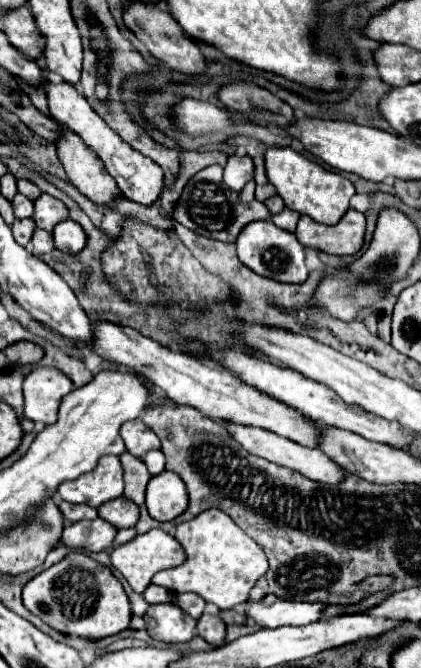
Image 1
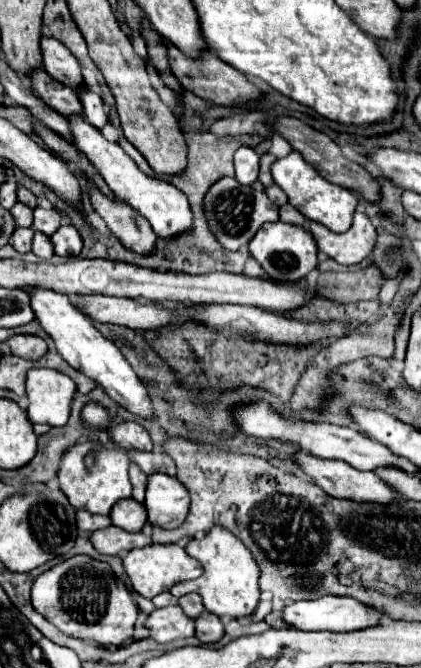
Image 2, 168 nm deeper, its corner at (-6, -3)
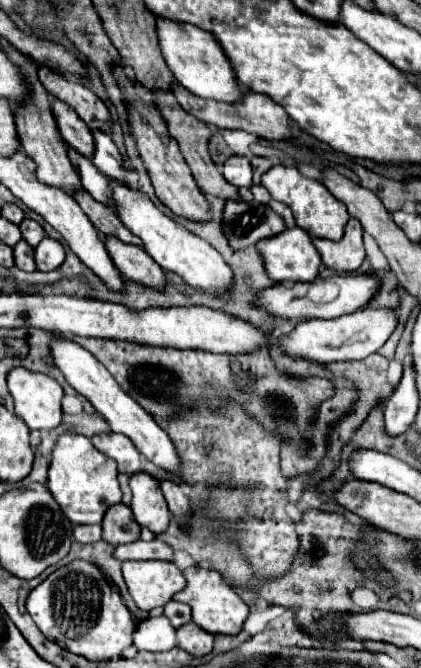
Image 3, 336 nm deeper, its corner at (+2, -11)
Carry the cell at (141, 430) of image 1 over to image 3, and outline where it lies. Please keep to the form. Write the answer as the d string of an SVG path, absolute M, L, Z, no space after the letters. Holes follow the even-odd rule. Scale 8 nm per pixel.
M100 433L92 437L92 443L100 453L112 457L118 463L120 473L132 475L140 471L140 453L128 437L120 433Z

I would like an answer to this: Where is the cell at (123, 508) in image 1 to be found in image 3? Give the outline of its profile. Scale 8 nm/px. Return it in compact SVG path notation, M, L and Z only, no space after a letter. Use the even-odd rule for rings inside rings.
M118 503L108 507L102 521L102 539L114 547L140 539L140 525L128 505Z

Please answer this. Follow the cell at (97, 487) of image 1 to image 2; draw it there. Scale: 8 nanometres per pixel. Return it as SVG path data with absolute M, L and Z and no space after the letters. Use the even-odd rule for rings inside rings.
M76 443L72 447L66 449L62 461L60 461L60 471L58 471L58 479L60 479L60 489L64 491L64 495L68 497L70 505L74 509L86 509L90 513L98 513L98 515L108 515L112 505L118 499L126 499L132 495L132 483L130 483L130 459L122 453L122 451L108 451L108 449L100 449L96 455L96 463L92 469L84 467L84 457L86 453L90 453L92 445L90 443Z

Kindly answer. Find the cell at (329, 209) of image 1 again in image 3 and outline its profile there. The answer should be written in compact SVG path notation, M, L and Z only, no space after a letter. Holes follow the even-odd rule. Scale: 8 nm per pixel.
M276 165L266 175L262 175L262 185L268 189L272 199L286 203L292 209L292 215L296 219L296 225L302 227L310 237L326 237L332 241L342 239L344 225L350 219L348 209L318 181L304 177L296 165Z

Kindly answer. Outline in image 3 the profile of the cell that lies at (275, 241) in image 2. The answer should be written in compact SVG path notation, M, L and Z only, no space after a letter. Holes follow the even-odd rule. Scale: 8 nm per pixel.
M300 227L286 229L274 239L256 243L262 253L266 273L282 281L314 281L318 277L320 255L312 245L312 239Z

